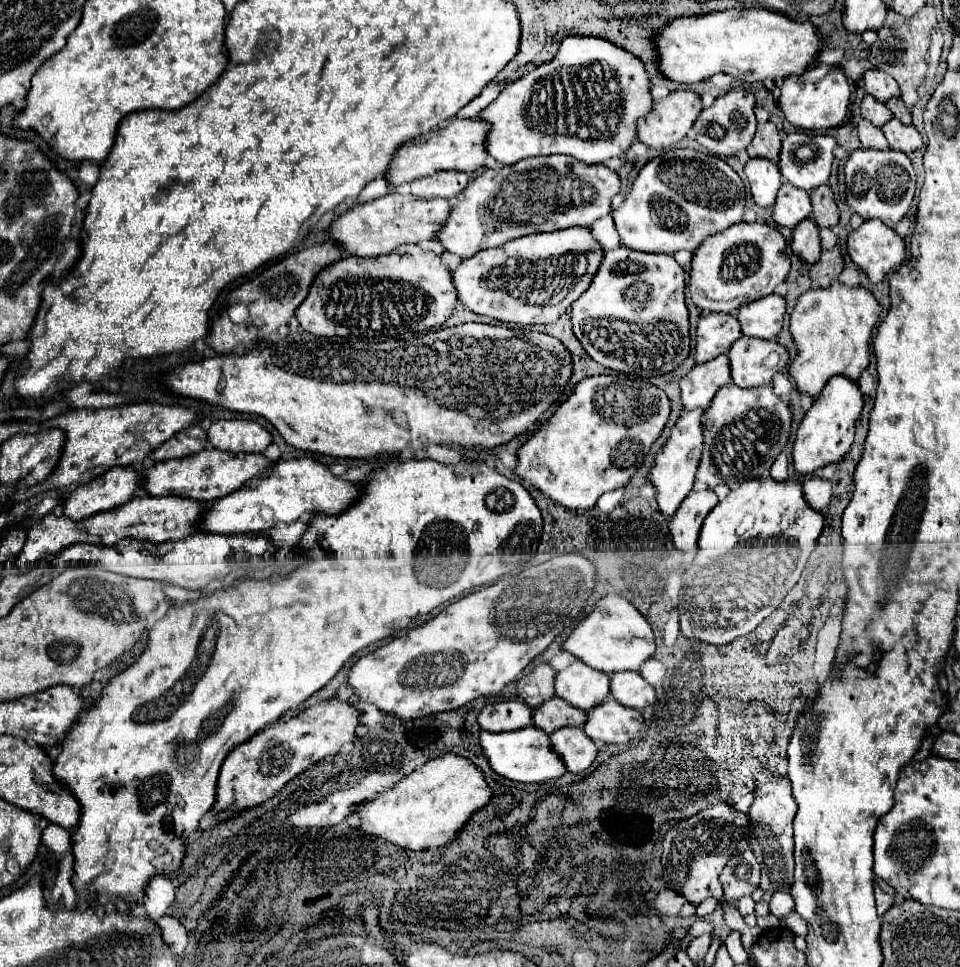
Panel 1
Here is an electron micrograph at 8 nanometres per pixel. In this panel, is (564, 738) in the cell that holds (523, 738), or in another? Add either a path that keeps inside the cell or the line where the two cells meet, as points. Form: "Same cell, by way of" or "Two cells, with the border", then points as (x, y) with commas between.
Two cells, with the border (549, 736), (554, 753), (562, 759), (568, 773)

